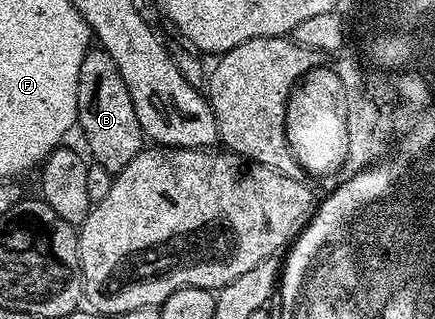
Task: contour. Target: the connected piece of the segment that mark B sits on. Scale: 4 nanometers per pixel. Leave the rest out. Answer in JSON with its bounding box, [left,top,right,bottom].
[77,49,143,174]

